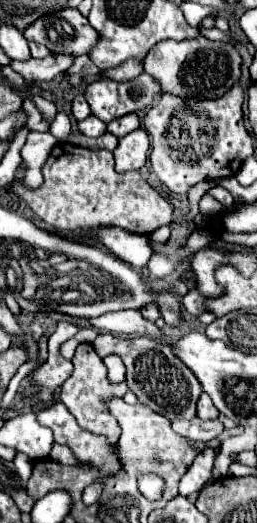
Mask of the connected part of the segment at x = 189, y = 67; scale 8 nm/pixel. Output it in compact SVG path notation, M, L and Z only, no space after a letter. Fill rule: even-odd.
M203 35L187 41L161 41L143 59L145 73L151 75L163 93L171 93L181 99L219 99L241 77L241 55L235 47L219 41L209 41Z

